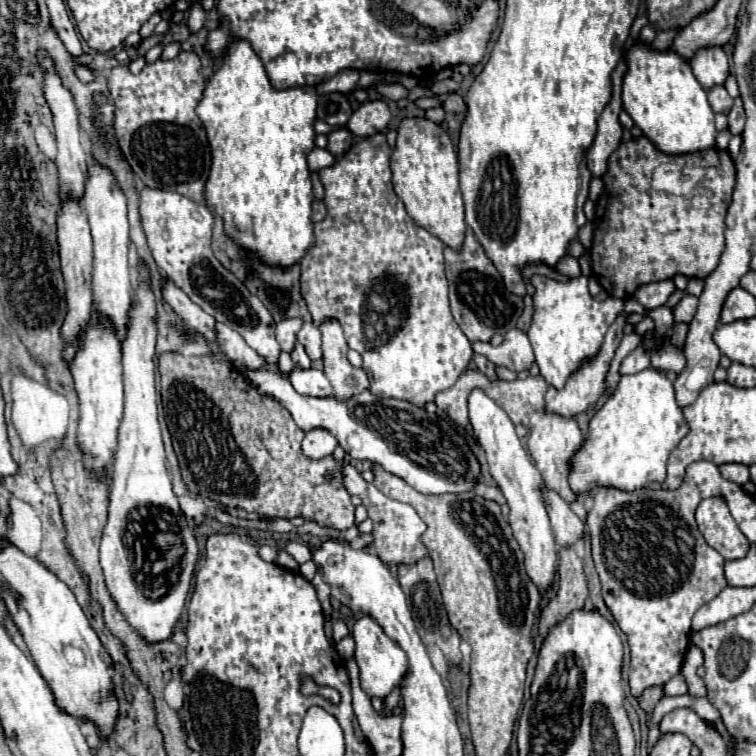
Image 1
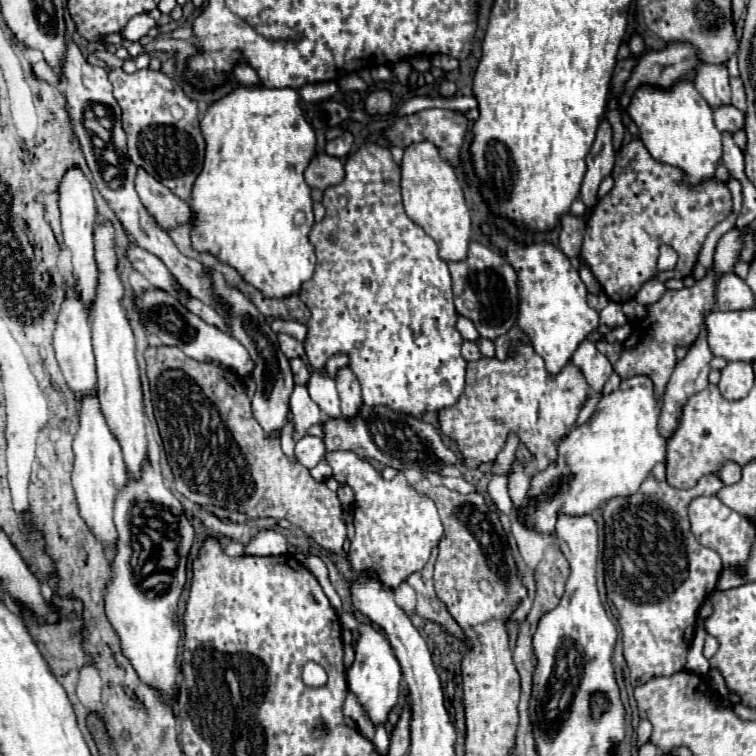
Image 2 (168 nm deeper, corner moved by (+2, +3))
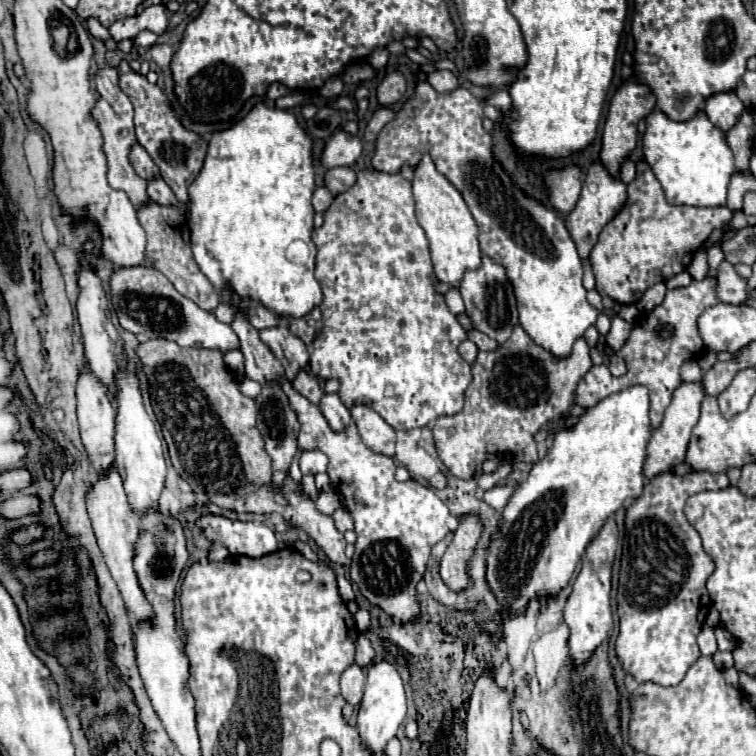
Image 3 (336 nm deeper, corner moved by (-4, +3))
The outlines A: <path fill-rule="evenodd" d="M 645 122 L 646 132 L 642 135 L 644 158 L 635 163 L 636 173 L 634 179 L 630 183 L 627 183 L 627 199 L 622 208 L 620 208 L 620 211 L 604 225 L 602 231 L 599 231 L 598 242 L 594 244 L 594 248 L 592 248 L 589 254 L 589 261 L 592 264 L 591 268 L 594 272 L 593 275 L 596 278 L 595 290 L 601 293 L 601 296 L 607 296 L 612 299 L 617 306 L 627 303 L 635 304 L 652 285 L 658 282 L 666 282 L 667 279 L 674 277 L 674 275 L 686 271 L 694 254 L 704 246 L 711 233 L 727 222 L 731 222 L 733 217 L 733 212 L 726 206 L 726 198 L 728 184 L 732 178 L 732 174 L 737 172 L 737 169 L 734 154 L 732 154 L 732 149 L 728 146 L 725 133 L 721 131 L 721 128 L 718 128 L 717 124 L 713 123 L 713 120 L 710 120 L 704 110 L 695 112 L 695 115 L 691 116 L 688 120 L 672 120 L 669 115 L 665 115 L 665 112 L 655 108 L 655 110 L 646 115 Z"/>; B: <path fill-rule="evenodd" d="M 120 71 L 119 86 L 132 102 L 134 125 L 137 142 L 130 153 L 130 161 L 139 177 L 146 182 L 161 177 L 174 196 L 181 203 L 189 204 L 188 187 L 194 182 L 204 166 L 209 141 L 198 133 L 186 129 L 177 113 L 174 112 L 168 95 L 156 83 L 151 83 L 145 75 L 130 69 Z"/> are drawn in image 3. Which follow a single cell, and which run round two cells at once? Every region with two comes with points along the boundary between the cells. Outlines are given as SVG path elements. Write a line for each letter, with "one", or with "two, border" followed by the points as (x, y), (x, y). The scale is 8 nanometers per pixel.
A: two, border (643, 160), (650, 167), (669, 202), (694, 206), (725, 206)
B: two, border (136, 142), (147, 152), (157, 167), (160, 176)

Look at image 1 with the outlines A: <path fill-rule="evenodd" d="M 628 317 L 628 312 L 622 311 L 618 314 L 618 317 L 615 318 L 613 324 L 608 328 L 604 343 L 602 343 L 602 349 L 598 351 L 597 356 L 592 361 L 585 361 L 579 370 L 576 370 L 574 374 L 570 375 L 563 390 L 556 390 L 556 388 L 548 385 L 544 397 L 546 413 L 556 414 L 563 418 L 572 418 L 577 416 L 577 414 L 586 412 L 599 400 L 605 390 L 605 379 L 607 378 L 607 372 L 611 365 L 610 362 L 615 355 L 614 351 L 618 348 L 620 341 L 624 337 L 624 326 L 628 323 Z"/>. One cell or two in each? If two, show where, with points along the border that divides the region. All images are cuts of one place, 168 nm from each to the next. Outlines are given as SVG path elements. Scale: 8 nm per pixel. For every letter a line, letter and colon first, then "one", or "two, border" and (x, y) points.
A: one

